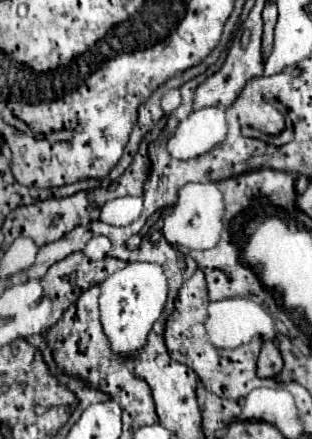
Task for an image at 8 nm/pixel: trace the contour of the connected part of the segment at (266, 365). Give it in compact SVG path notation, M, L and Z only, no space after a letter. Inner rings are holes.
M265 340L257 360L257 376L275 378L281 372L281 368L283 368L283 360L277 346L271 340Z

